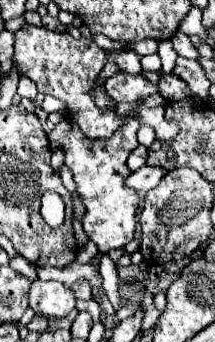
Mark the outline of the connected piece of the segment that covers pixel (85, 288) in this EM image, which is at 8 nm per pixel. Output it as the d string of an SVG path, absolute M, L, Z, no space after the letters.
M80 280L74 283L71 289L75 292L75 296L77 296L79 300L91 300L91 298L93 298L91 286L87 280Z

